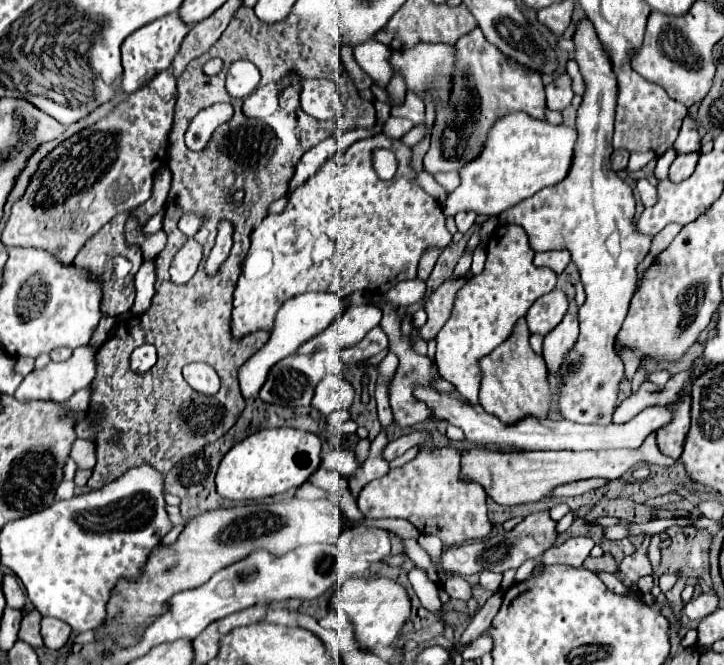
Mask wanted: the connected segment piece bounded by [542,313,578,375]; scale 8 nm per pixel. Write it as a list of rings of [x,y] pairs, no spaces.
[[[568,313],[562,319],[562,323],[544,337],[542,357],[546,361],[548,373],[558,375],[558,371],[560,371],[560,367],[564,363],[564,357],[574,347],[576,339],[578,339],[578,319],[576,319],[576,315]]]

